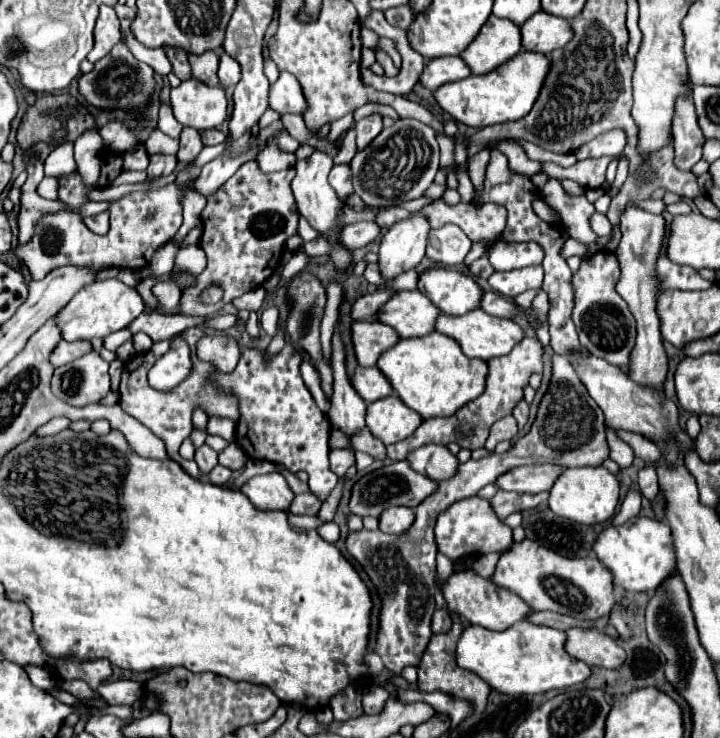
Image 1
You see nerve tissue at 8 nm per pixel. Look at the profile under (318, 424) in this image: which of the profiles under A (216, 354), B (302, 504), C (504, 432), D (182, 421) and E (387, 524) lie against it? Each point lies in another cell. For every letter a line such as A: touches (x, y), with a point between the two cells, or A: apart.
A: touches (233, 369)
B: touches (316, 497)
C: apart
D: touches (228, 392)
E: apart

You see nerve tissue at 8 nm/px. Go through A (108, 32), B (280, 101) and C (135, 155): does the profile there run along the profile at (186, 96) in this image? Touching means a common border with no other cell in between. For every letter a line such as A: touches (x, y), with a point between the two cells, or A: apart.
A: apart
B: apart
C: apart

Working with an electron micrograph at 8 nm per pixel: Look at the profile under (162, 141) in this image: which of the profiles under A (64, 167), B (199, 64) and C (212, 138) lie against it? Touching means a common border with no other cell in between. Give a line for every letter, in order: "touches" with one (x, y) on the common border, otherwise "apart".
A: apart
B: apart
C: apart

